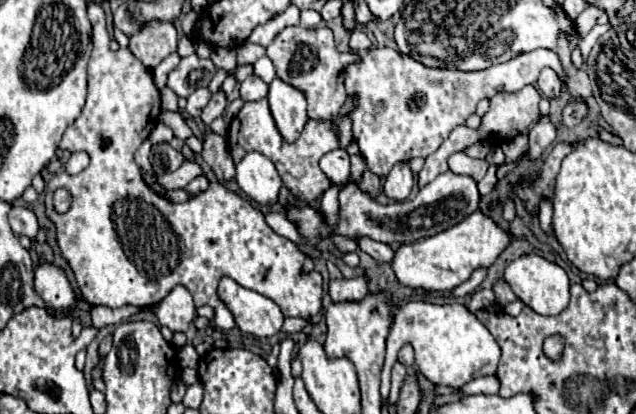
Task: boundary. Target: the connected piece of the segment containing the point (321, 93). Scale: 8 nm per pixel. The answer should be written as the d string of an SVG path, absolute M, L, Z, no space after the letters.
M300 25L286 27L276 35L276 39L266 47L268 59L274 63L276 75L304 91L308 99L308 117L310 119L334 119L338 117L340 107L346 101L344 91L344 71L350 63L358 61L356 53L340 53L334 45L332 31L322 29L304 29Z

